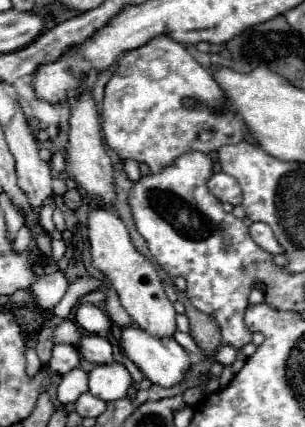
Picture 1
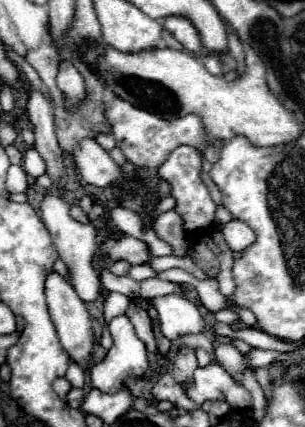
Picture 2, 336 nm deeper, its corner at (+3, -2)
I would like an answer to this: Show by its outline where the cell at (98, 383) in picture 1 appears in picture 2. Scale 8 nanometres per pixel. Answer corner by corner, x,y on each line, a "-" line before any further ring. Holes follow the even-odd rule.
126,314
116,316
108,322
110,336
112,336
112,348
106,352
104,360
96,366
92,366
90,374
92,374
92,384
94,388
102,390
102,392
116,392
118,388
122,388
122,382
126,378
142,378
150,366
148,362
148,352
146,352
146,344
136,336
134,328
130,326
130,318

